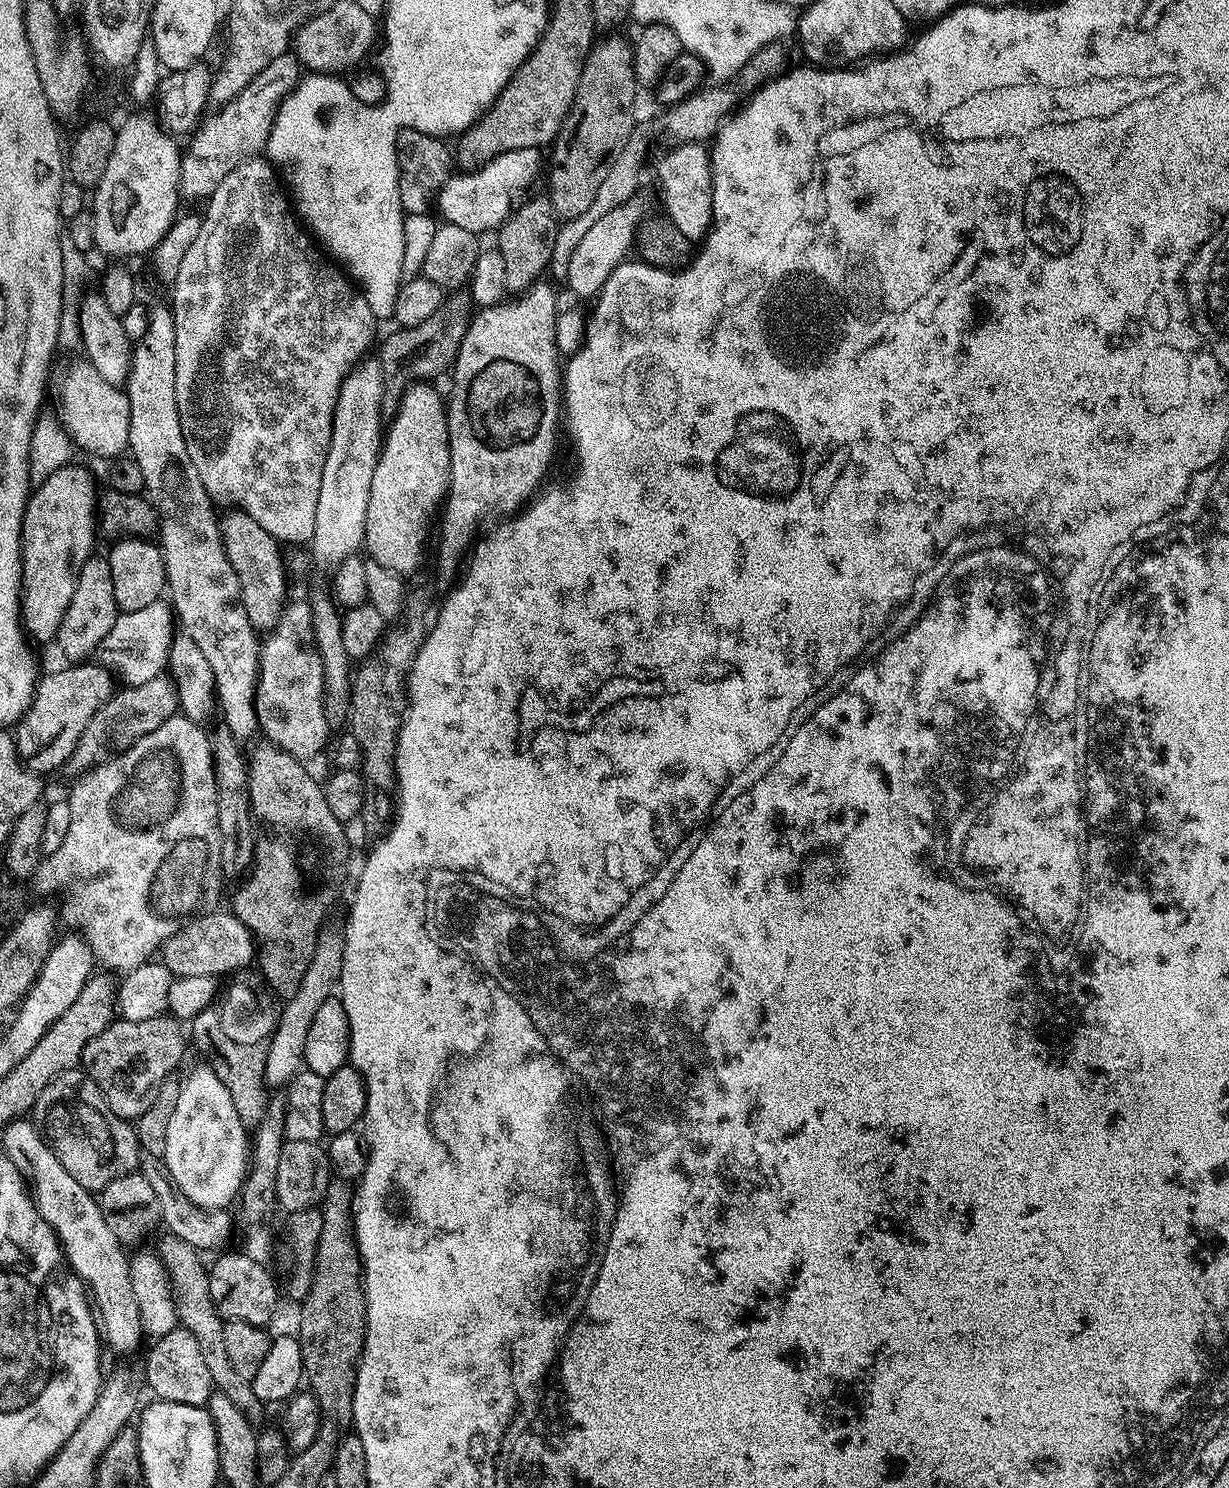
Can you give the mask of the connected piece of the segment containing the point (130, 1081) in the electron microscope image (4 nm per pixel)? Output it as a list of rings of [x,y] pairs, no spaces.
[[[165,1014],[146,1018],[142,1022],[130,1022],[129,1020],[113,1019],[111,1026],[102,1030],[98,1038],[94,1038],[86,1046],[83,1067],[86,1069],[92,1081],[102,1090],[110,1110],[114,1110],[116,1116],[121,1116],[123,1120],[134,1122],[158,1098],[158,1090],[173,1075],[172,1072],[180,1064],[180,1059],[184,1056],[184,1036],[180,1033],[181,1025],[177,1023],[171,1015]]]

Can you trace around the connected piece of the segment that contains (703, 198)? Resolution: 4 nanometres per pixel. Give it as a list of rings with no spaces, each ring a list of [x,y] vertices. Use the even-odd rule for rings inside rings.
[[[680,142],[656,164],[663,215],[693,242],[703,241],[712,226],[712,158],[700,142]]]

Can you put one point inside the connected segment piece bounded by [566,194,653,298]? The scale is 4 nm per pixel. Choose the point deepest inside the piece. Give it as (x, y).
(603, 247)

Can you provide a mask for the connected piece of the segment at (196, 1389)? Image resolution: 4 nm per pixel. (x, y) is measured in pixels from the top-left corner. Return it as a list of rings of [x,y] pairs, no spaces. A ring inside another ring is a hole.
[[[177,1327],[170,1330],[170,1334],[155,1337],[152,1349],[144,1360],[144,1376],[146,1388],[157,1400],[166,1402],[178,1402],[195,1408],[207,1405],[212,1397],[214,1385],[210,1378],[210,1370],[206,1367],[206,1361],[202,1359],[198,1342],[190,1334],[190,1330]]]

